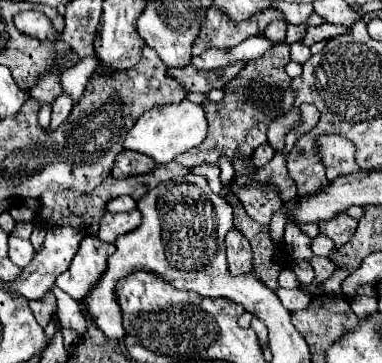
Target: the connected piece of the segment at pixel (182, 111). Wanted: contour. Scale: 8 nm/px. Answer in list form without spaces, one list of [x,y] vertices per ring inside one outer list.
[[[187,98],[177,104],[167,106],[155,106],[149,112],[145,112],[135,126],[127,132],[123,146],[127,150],[135,150],[141,154],[151,156],[157,164],[167,164],[175,160],[175,156],[199,146],[207,136],[207,118],[201,104],[193,104]]]

